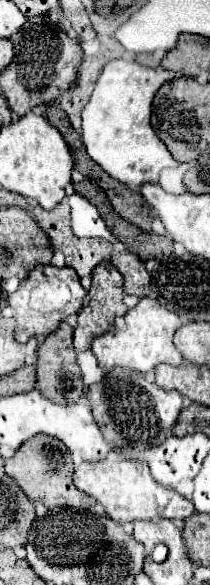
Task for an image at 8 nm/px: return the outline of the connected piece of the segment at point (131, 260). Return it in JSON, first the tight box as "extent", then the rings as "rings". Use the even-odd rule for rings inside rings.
{"extent":[111,253,151,297],"rings":[[[119,253],[111,257],[111,263],[125,277],[125,293],[145,297],[151,291],[151,277],[145,269],[145,263],[135,253]]]}

